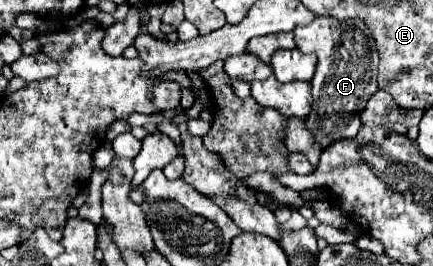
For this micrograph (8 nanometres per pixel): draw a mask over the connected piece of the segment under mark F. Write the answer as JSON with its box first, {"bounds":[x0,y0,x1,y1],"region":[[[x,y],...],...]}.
{"bounds":[295,17,379,149],"region":[[[317,17],[313,23],[309,23],[307,27],[295,27],[295,43],[297,49],[301,53],[315,53],[319,63],[317,63],[317,71],[311,79],[311,93],[313,93],[313,105],[311,105],[311,113],[307,117],[307,129],[313,133],[315,141],[325,149],[331,143],[339,141],[339,139],[349,139],[355,137],[361,121],[359,115],[363,111],[363,107],[367,105],[367,101],[371,99],[371,95],[377,91],[377,63],[379,63],[379,55],[375,51],[375,41],[371,39],[371,31],[367,31],[367,25],[363,21],[351,21],[351,23],[339,23],[337,19],[331,17]]]}

